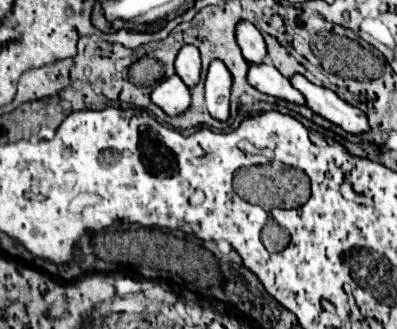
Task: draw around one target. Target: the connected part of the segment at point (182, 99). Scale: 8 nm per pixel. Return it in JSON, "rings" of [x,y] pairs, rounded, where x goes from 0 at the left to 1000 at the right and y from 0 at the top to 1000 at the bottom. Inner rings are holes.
{"rings":[[[431,231],[431,237],[416,237],[411,249],[401,249],[395,267],[385,267],[380,304],[416,347],[446,353],[446,347],[456,347],[476,328],[481,286],[476,286],[476,267],[461,255],[461,243],[451,231]]]}

